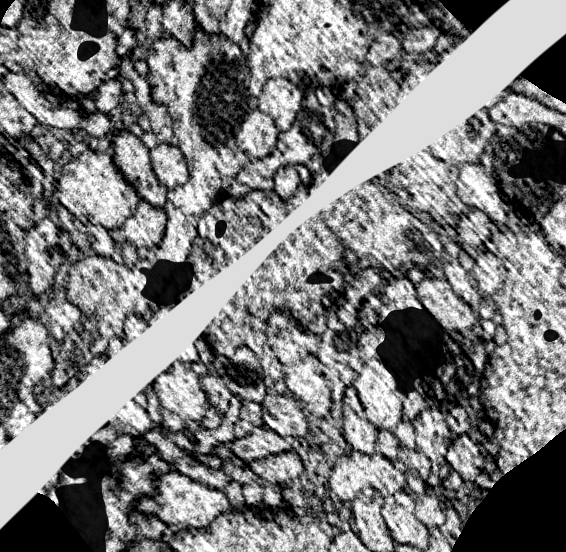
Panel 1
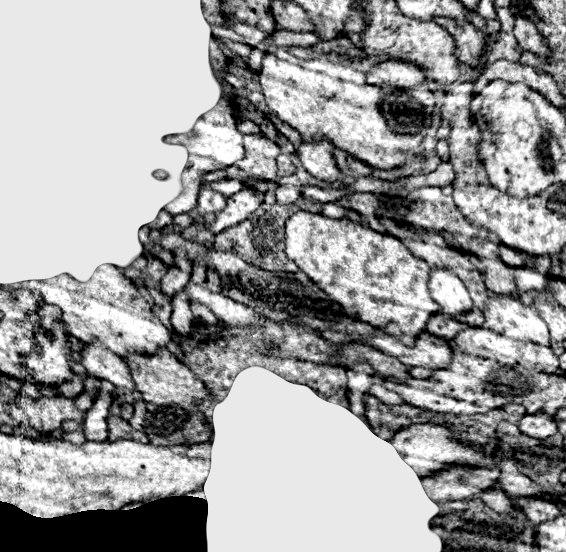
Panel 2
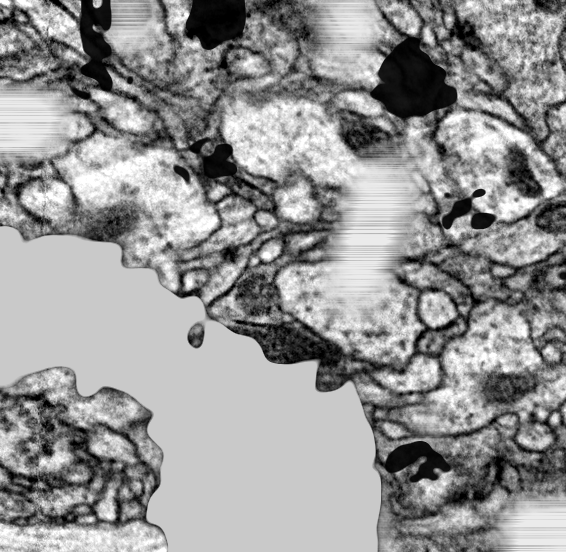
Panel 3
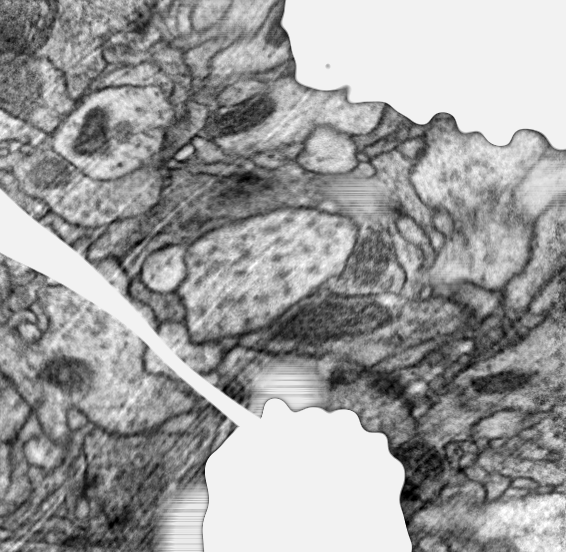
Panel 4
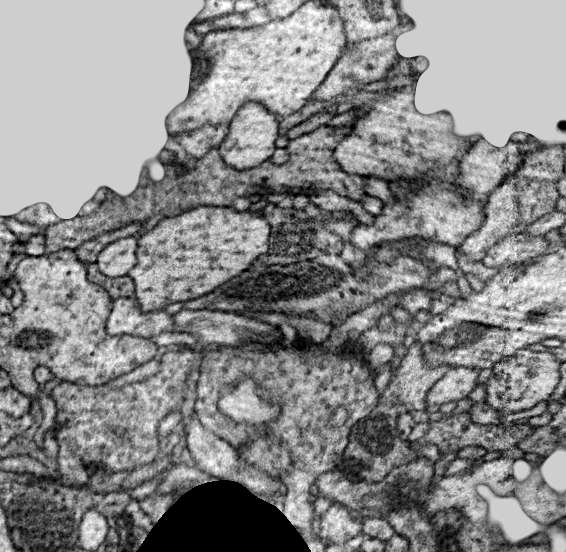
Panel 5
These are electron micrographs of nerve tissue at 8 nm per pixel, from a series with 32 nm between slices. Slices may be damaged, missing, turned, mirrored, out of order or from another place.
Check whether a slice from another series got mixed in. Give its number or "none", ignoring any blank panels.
1

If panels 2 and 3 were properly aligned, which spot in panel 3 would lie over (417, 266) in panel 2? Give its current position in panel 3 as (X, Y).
(409, 293)

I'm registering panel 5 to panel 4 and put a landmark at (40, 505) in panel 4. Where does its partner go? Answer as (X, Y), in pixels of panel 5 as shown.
(7, 444)

